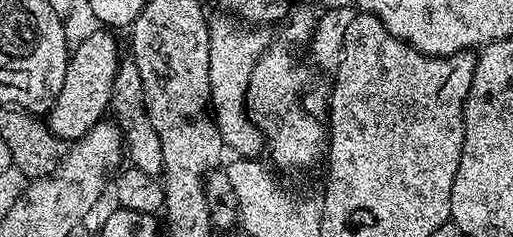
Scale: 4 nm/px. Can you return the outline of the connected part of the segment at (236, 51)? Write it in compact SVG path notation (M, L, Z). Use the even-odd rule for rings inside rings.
M218 16L209 23L210 28L210 107L225 147L236 151L239 157L255 159L263 151L263 136L254 127L244 109L245 92L250 76L270 40L262 30L238 25L229 17Z

